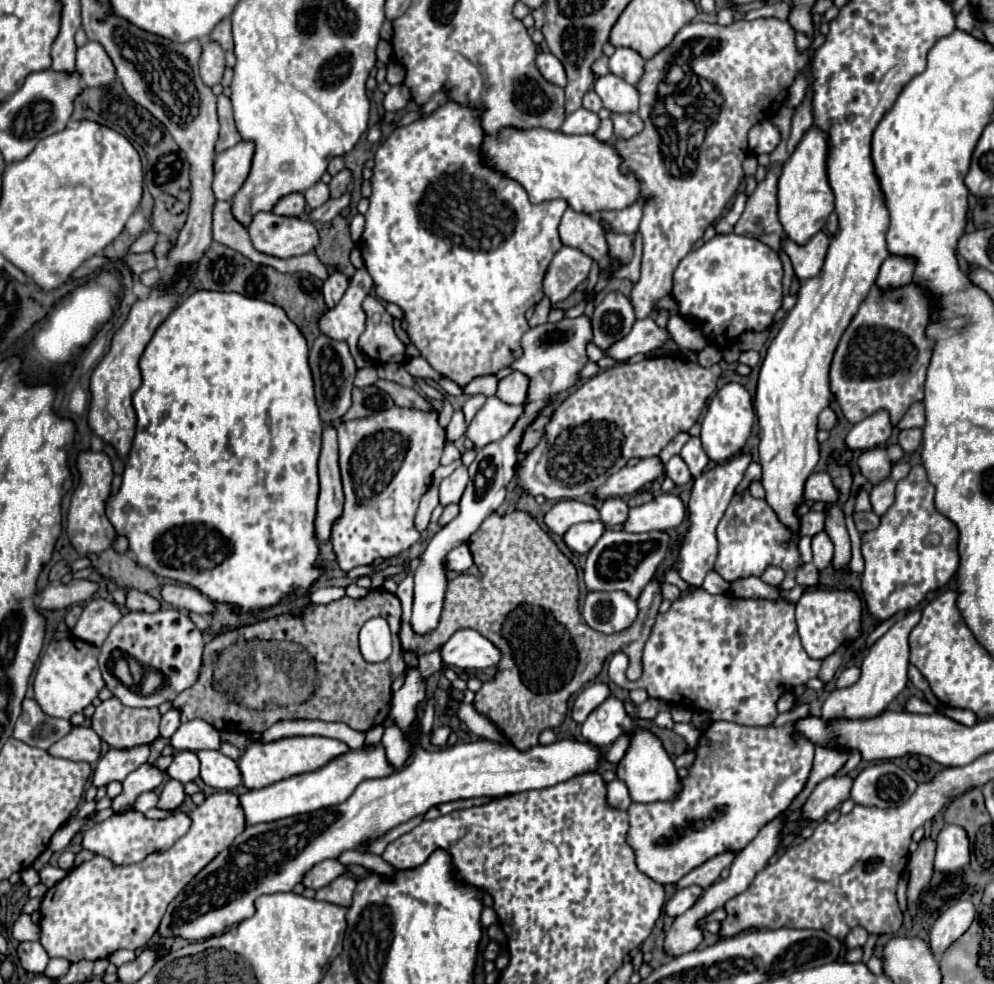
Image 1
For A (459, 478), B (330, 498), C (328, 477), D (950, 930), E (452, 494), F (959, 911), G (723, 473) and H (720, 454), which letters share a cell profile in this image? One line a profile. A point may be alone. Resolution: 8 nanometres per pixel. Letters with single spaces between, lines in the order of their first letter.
A E
B C
D F
G
H

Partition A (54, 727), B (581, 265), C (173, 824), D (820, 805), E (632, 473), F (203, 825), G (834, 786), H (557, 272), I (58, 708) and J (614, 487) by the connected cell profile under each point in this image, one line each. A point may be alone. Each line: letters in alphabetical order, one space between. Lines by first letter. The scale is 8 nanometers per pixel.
A
B H
C
D G
E J
F
I

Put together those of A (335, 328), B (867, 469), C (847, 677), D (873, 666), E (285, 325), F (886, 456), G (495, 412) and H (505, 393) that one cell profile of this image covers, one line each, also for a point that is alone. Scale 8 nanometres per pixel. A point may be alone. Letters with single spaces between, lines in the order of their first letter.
A
B F
C
D
E
G
H

